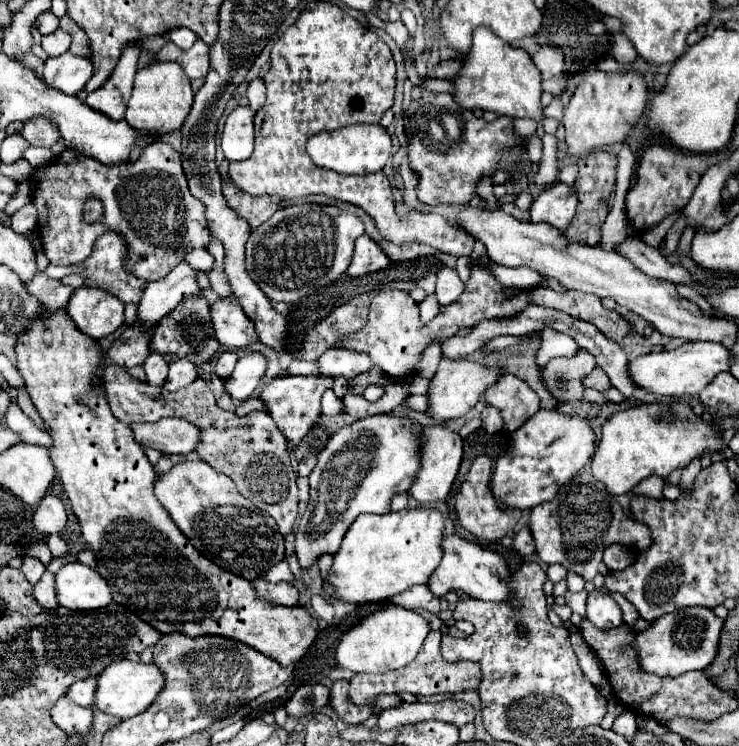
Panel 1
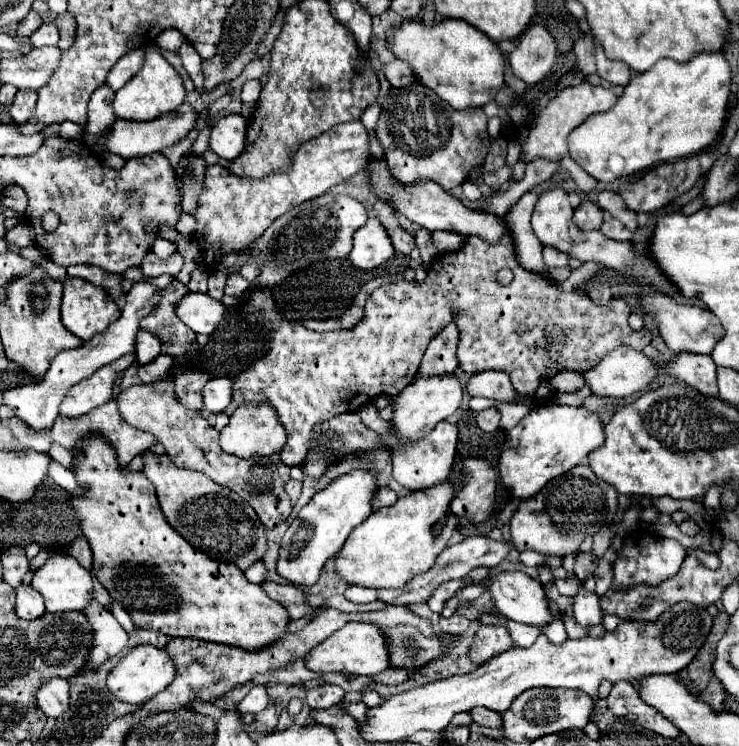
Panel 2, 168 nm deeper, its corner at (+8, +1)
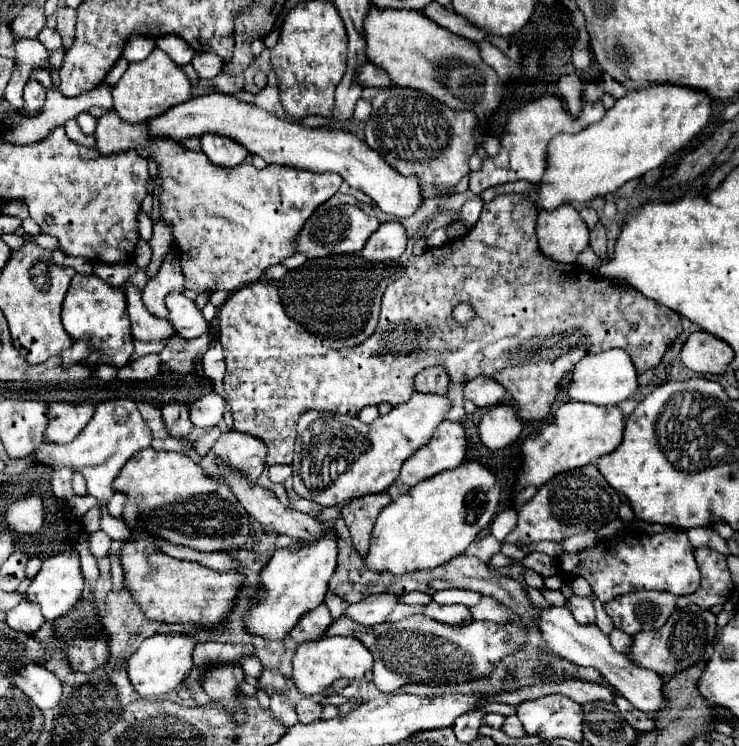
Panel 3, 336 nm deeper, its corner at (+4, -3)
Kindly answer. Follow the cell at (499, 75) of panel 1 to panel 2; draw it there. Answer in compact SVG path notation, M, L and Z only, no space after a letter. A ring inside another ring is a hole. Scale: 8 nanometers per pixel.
M441 19L433 27L419 21L403 21L397 31L387 31L387 49L409 63L413 77L435 91L453 109L481 107L489 87L503 87L503 55L497 45L461 19Z

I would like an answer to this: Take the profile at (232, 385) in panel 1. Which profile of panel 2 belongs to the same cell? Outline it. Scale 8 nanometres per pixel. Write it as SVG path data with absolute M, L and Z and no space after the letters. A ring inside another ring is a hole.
M217 377L217 379L211 379L205 387L203 387L203 403L205 403L205 409L209 413L223 413L229 403L231 403L231 377Z

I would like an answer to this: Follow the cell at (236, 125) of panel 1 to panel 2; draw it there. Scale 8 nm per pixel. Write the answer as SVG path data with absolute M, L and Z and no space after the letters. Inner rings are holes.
M227 115L211 127L209 149L225 161L237 159L245 149L247 123L241 115Z

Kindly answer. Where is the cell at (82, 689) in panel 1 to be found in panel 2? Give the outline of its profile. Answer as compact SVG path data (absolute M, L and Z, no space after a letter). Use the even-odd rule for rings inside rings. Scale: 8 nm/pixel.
M91 601L83 613L87 615L93 629L93 649L89 657L89 667L99 667L109 657L123 653L129 643L127 631L117 623L117 619L103 611L97 601Z

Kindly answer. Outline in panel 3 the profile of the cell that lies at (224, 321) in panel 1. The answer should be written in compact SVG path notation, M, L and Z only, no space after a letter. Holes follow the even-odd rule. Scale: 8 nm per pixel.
M171 293L165 299L169 309L169 319L177 335L185 339L193 339L203 335L209 329L207 319L203 317L203 311L197 309L197 305L187 299L183 293Z

